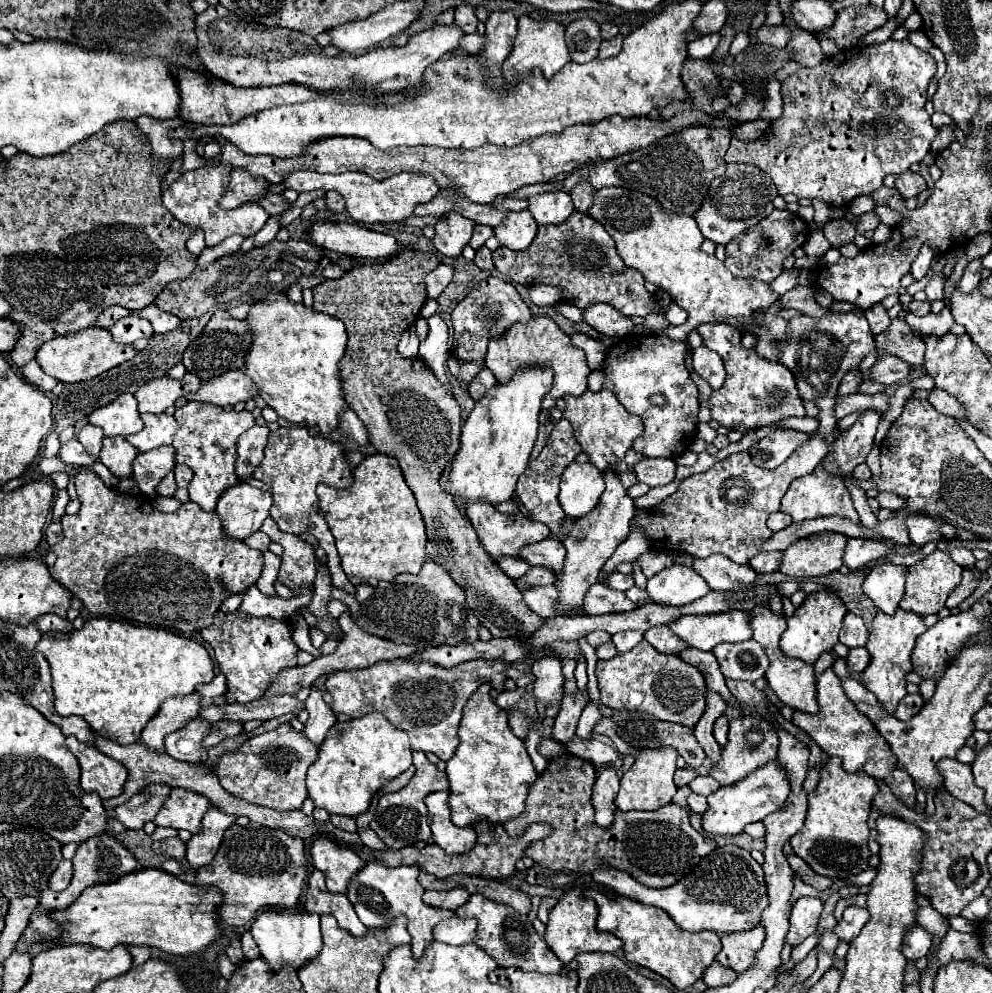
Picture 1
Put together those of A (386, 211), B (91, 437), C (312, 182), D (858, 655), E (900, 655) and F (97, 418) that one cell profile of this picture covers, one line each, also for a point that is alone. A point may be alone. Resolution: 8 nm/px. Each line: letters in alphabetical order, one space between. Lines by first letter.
A C
B
D
E
F

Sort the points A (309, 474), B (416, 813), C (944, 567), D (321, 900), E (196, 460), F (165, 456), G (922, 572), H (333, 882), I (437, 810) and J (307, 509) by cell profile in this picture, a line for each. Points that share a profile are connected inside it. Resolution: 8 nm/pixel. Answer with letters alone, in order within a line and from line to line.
A J
B
C G
D
E
F
H
I

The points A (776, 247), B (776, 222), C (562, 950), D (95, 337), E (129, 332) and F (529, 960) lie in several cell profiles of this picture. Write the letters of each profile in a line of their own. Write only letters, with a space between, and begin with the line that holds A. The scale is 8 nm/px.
A B
C
D
E
F

